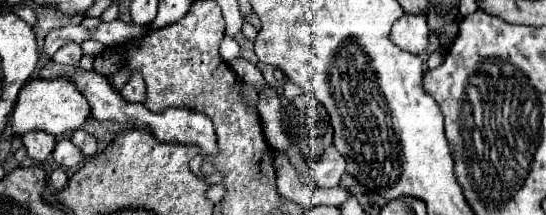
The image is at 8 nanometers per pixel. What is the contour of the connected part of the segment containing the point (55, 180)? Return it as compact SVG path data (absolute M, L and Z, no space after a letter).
M61 168L53 170L51 176L49 176L49 186L55 188L55 190L61 190L65 184L67 184L67 174Z

